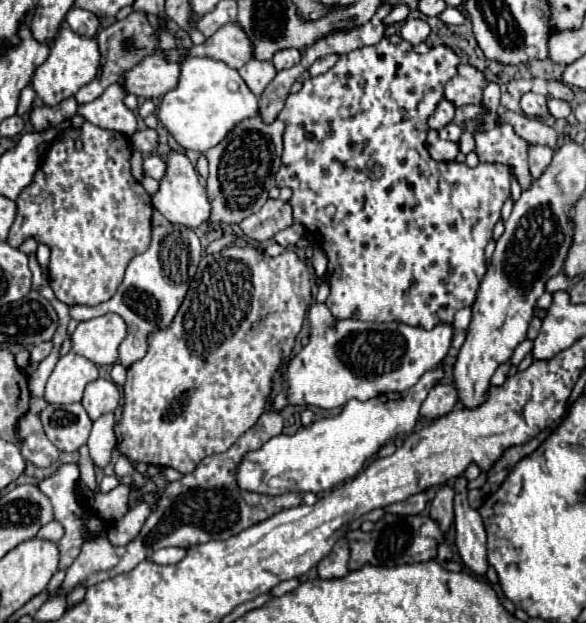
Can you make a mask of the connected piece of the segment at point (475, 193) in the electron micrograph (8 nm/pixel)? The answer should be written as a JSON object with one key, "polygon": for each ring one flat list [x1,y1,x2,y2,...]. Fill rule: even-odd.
{"polygon":[[393,34,383,38,379,44,357,48,351,54,343,54,339,62,325,72,323,76,315,76,303,82,303,90,299,94,291,94,285,102,285,108,281,110,279,118,287,122,285,128,285,150,283,150,283,164,277,172,277,186,289,186,293,188,291,206,293,206,293,218,295,222,301,222,317,240,321,242,321,248,325,250,329,258,327,268,327,280,331,286,331,294,327,298,327,308,331,310,337,320,341,318,353,318,353,320,365,320,365,322,403,322,409,326,421,326,421,328,433,328,439,322,453,322,453,316,459,308,471,306,479,288,479,280,483,278,487,266,485,266,485,246,493,236,493,226,501,216,501,206,509,198,509,170,503,164,487,164,481,162,475,168,469,168,467,164,459,162,435,162,427,148,425,148,425,136,427,136,427,118,437,108,439,100,443,98,445,82,451,80,457,74,459,56,451,46,435,46,427,54,413,52,413,46,405,42,401,36],[327,206,333,206,335,212,327,214]]}

